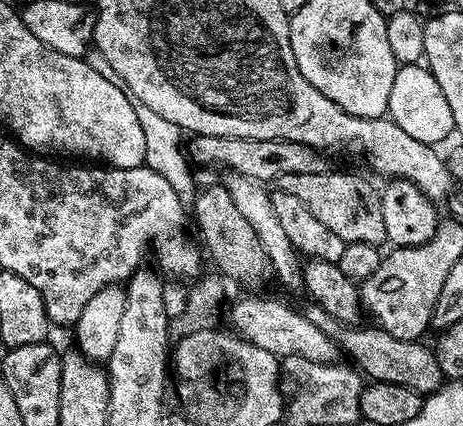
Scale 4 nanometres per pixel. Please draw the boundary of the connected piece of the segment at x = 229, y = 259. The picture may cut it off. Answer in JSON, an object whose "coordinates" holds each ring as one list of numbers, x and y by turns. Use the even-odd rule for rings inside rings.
{"coordinates":[[218,184,218,186,210,186,207,188,207,190,200,191,198,194,198,199,196,199,194,202,194,210,193,210,193,206,192,206,192,212,193,212,193,214,192,214,193,219,195,216,195,218,198,220,199,228,202,229,202,238,203,239,201,238,201,241,204,243,204,246,205,246,204,241,206,241,207,247,205,246,205,249,208,251,208,254,209,254,208,249,210,249,210,254,212,257,214,257,215,264,218,265,219,268,223,270,223,272,221,271,221,273,223,275,225,275,225,277,227,279,229,279,228,277,230,277,231,280,234,282,243,282,244,285,250,286,253,284,253,282,260,281,261,278,265,276,265,274,269,275,271,273,270,261,268,260,268,256,264,252,264,244,260,244,260,236,256,236,256,232,252,228,252,224,248,220,244,220,244,215,243,215,243,213,240,212,240,208,236,208,236,200,234,200,232,198,229,190,226,189,225,185]]}

